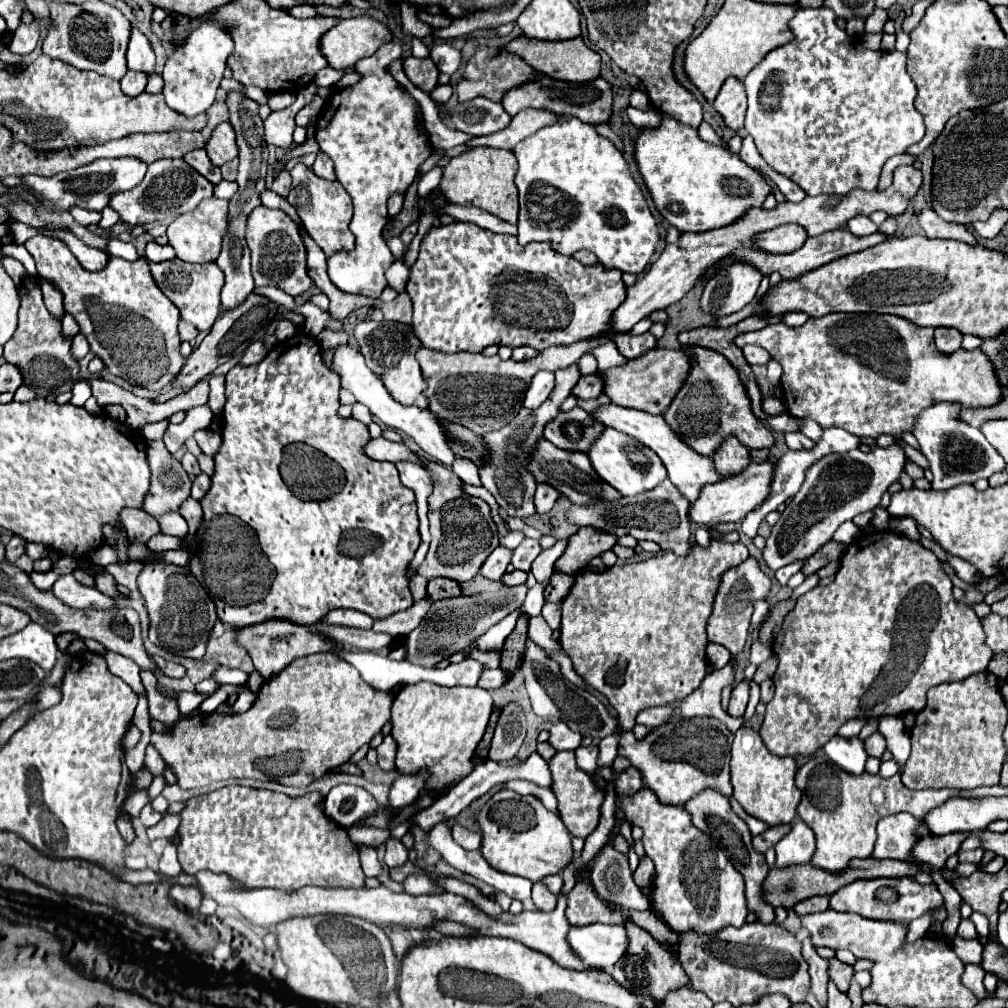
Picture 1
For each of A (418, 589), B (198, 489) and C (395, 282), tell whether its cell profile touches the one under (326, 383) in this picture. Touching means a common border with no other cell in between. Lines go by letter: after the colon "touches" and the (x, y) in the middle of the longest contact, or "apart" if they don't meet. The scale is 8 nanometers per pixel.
A: touches (410, 591)
B: touches (208, 490)
C: apart

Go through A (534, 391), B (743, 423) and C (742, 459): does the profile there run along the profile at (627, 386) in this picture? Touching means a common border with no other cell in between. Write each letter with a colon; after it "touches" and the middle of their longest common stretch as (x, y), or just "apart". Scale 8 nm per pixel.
A: apart
B: touches (684, 381)
C: apart

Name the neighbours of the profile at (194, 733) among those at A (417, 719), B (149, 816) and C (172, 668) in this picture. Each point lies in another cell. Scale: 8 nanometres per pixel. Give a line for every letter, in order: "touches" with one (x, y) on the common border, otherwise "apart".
A: touches (390, 709)
B: apart
C: apart

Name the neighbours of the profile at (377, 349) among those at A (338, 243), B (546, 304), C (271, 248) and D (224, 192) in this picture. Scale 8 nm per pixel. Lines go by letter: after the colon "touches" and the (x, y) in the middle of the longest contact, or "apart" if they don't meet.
A: apart
B: touches (416, 335)
C: apart
D: apart

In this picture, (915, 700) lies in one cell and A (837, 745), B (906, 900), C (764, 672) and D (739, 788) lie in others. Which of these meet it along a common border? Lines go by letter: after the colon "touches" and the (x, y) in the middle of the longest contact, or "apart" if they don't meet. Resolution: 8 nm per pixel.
A: touches (828, 739)
B: apart
C: touches (778, 664)
D: touches (768, 748)

